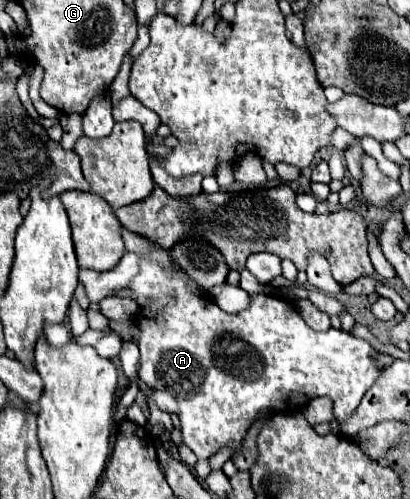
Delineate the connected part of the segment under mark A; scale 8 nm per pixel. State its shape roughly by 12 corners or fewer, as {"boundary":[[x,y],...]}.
{"boundary":[[152,242],[138,376],[184,444],[240,452],[318,396],[342,424],[380,352],[284,298],[228,314]]}

